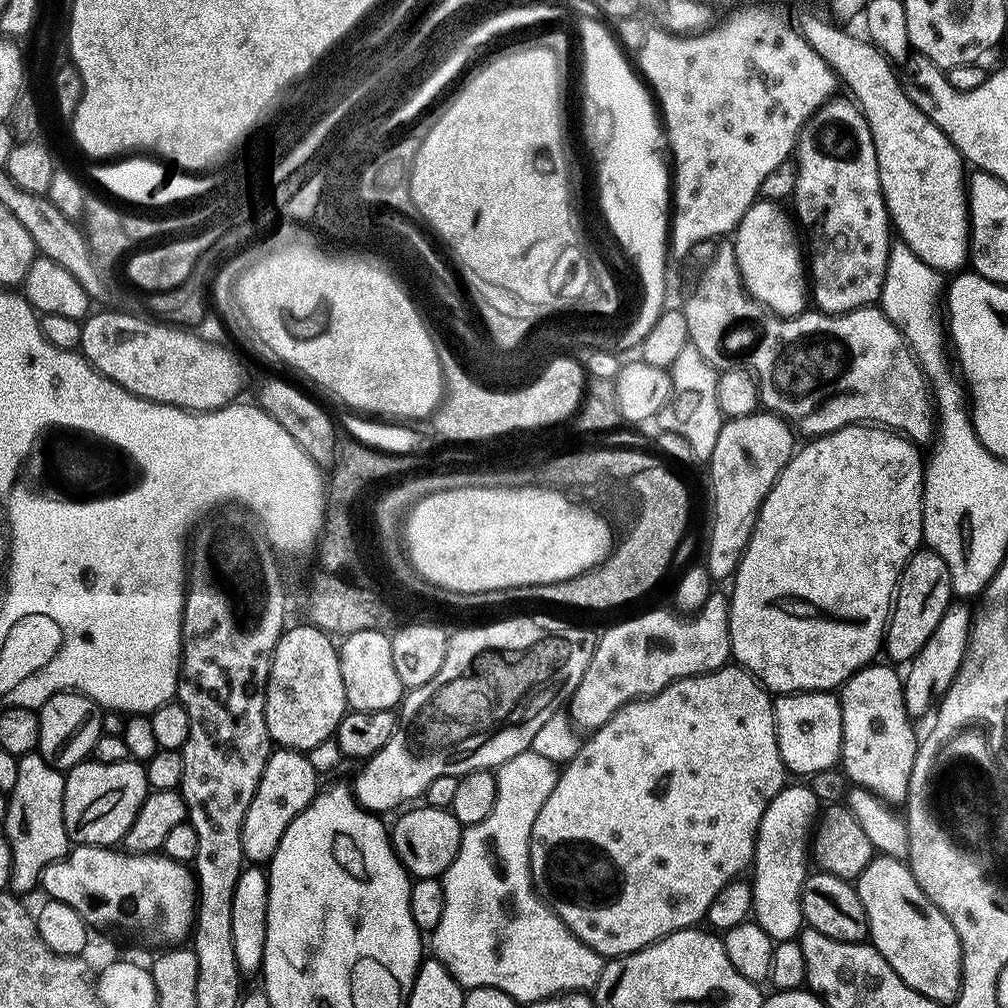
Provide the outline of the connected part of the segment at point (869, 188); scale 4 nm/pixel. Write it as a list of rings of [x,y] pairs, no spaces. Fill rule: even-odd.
[[[840,99],[829,100],[816,113],[816,117],[804,126],[804,133],[800,135],[800,143],[796,145],[794,153],[797,171],[795,219],[806,241],[810,296],[815,307],[826,316],[841,316],[879,305],[880,295],[886,286],[886,270],[894,243],[892,217],[884,201],[874,134],[859,107],[851,99]]]

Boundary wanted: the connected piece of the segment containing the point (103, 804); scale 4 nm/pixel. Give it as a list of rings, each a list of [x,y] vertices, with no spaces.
[[[143,763],[77,765],[66,776],[64,821],[69,841],[89,848],[116,848],[123,845],[138,810],[142,810],[148,797],[148,770]]]

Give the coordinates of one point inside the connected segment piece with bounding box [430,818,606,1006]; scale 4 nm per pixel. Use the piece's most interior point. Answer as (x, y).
(498, 932)

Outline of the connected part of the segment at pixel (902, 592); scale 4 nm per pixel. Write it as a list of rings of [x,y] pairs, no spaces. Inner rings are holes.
[[[929,548],[916,552],[907,564],[903,578],[897,588],[897,597],[893,603],[892,618],[889,621],[888,635],[885,637],[885,651],[894,660],[893,663],[911,663],[923,650],[938,625],[945,617],[946,610],[954,600],[952,575],[941,556]]]

